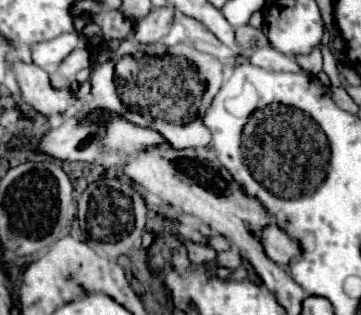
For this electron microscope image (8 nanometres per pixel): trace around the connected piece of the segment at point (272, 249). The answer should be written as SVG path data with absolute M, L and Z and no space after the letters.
M275 222L263 230L263 248L267 256L279 266L287 266L293 258L301 256L301 246Z

